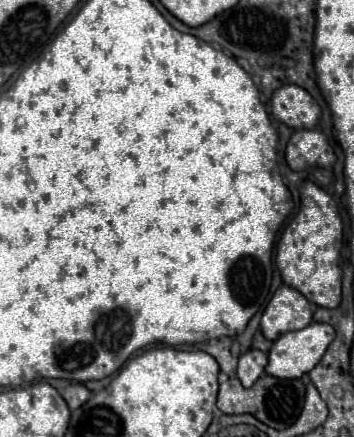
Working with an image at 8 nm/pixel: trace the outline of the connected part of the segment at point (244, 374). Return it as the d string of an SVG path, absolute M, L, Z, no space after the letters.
M252 348L252 350L244 352L244 354L240 356L238 370L236 370L242 386L244 386L244 388L252 386L252 384L264 374L266 364L268 364L268 356L266 356L262 350Z

